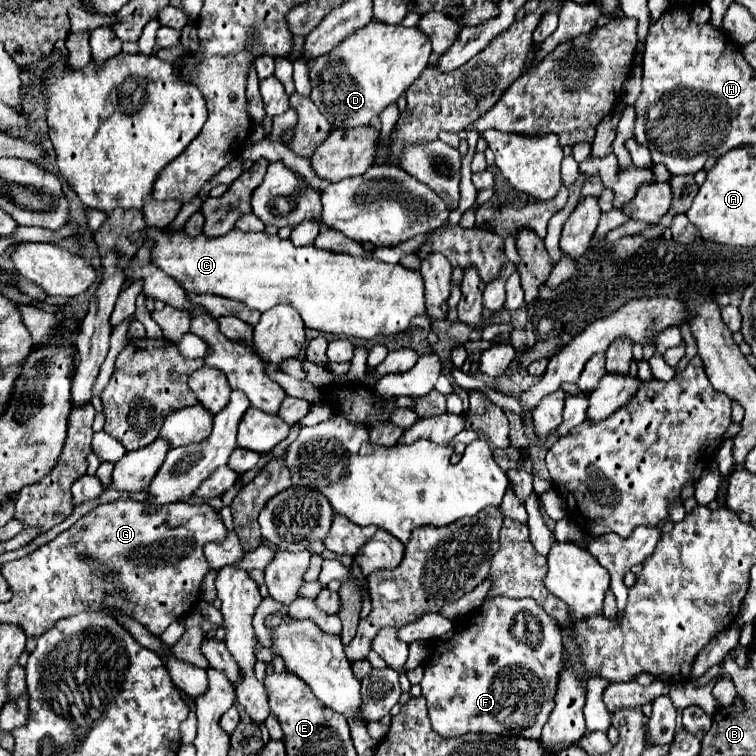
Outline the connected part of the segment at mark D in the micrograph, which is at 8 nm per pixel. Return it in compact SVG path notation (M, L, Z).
M380 20L370 22L364 26L364 30L358 30L352 34L352 38L346 38L336 50L320 56L314 60L312 70L310 70L310 80L312 80L312 102L318 106L318 110L326 116L332 128L358 128L358 126L368 126L376 122L378 114L392 102L396 102L408 86L422 74L422 70L428 66L432 48L428 46L428 38L420 34L416 28L404 28L400 24L384 24Z

